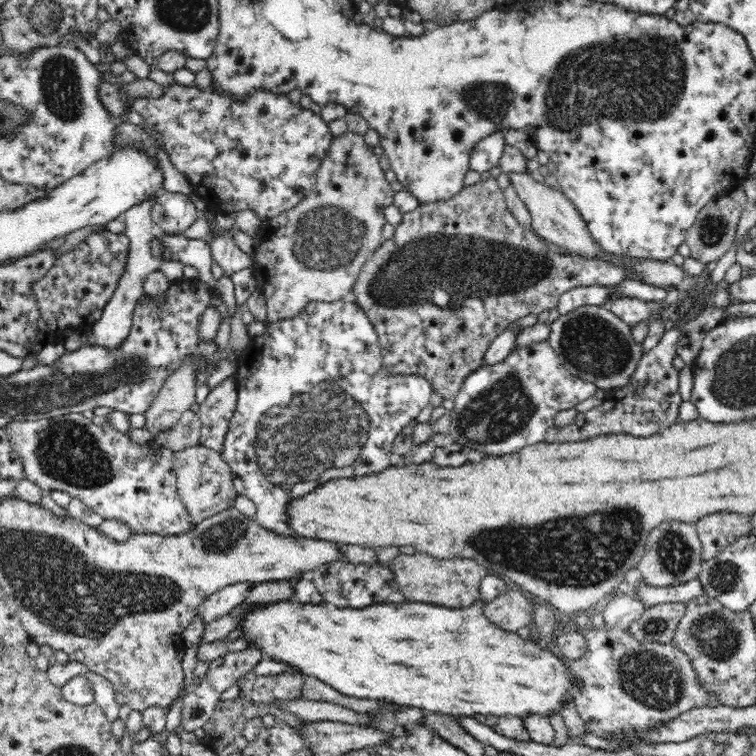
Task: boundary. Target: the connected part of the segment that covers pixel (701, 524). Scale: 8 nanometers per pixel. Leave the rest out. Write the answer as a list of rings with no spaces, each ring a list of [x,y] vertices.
[[[715,512],[695,522],[702,543],[702,560],[708,560],[741,536],[752,532],[751,517],[733,512]]]

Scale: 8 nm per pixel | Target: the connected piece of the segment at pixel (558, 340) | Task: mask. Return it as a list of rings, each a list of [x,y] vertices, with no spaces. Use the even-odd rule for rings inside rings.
[[[588,305],[574,308],[562,314],[551,325],[549,344],[558,358],[572,375],[594,383],[598,389],[606,390],[623,387],[630,382],[644,354],[644,344],[637,344],[632,336],[631,327],[622,322],[613,312],[602,305]]]

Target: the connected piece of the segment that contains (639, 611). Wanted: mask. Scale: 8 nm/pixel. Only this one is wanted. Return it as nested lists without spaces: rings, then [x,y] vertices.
[[[635,591],[609,598],[604,602],[603,622],[608,628],[626,629],[644,614],[646,607],[635,596]]]

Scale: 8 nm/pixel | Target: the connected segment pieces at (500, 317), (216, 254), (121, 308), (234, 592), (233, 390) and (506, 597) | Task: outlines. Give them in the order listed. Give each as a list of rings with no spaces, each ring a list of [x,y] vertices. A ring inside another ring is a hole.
[[[489,178],[486,181],[478,181],[476,184],[468,185],[458,191],[448,200],[428,202],[418,205],[414,210],[403,213],[402,221],[395,228],[394,235],[383,243],[368,256],[364,262],[364,268],[360,270],[360,276],[356,279],[350,292],[350,299],[355,300],[364,314],[367,314],[369,322],[378,335],[381,356],[383,357],[383,368],[391,374],[410,375],[416,374],[430,381],[434,392],[440,394],[443,400],[453,400],[460,391],[464,379],[472,372],[484,366],[484,352],[488,352],[490,344],[507,329],[510,329],[514,321],[528,316],[528,314],[539,315],[544,310],[554,310],[557,307],[560,296],[576,287],[587,286],[610,286],[615,287],[626,279],[637,280],[637,276],[621,266],[610,264],[605,260],[588,259],[580,255],[563,255],[554,250],[538,236],[520,225],[518,219],[510,212],[505,201],[504,191],[498,185],[497,180]]]
[[[224,233],[210,240],[213,262],[224,269],[224,276],[230,276],[243,268],[250,267],[253,259],[249,255],[239,253],[232,233]]]
[[[157,196],[143,200],[142,203],[135,207],[129,208],[122,214],[122,220],[126,224],[125,235],[129,238],[129,253],[126,268],[118,281],[115,293],[106,303],[102,316],[96,321],[86,337],[88,346],[102,346],[103,348],[118,348],[131,330],[133,321],[133,312],[139,299],[143,297],[144,278],[150,272],[156,272],[160,268],[160,259],[154,257],[152,253],[152,238],[155,238],[153,232],[153,220],[151,219],[150,208]]]
[[[240,582],[240,584],[226,586],[226,588],[211,594],[204,602],[198,605],[197,616],[205,624],[213,622],[215,619],[226,615],[232,608],[236,608],[238,604],[244,602],[253,586],[252,582]]]
[[[234,376],[222,381],[214,390],[208,394],[205,402],[200,404],[197,413],[202,421],[202,432],[200,445],[218,451],[220,454],[224,448],[224,439],[228,432],[229,422],[237,408],[237,384]]]
[[[509,590],[485,603],[486,619],[508,632],[518,631],[533,623],[534,606],[522,592]]]

